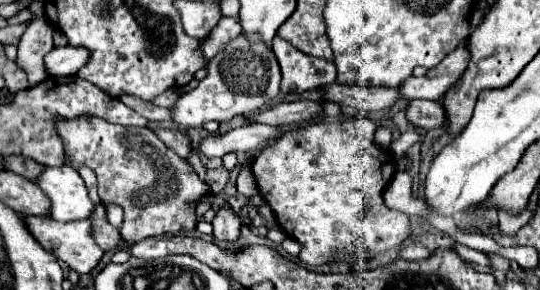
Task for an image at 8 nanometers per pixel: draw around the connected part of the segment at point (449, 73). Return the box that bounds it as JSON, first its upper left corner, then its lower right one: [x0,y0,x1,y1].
[400,47,468,99]

